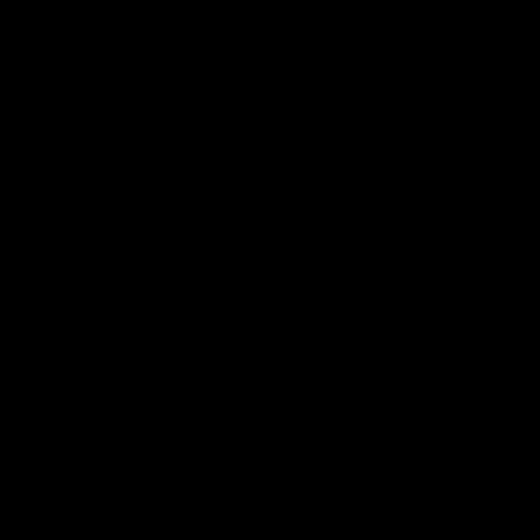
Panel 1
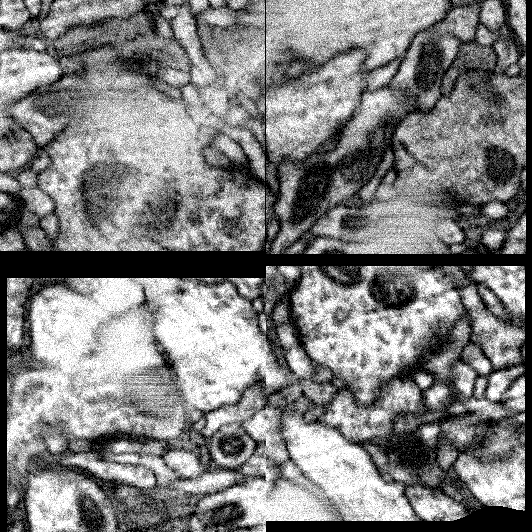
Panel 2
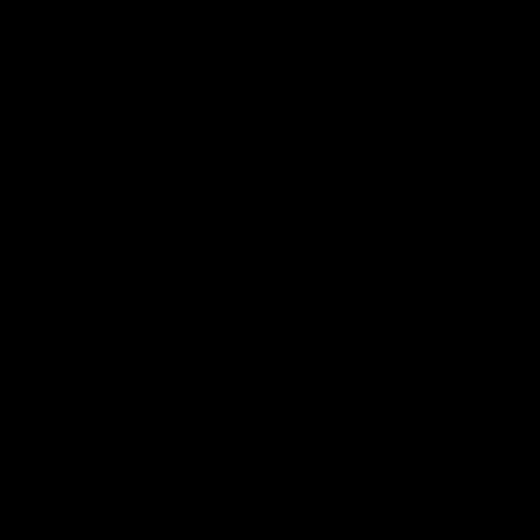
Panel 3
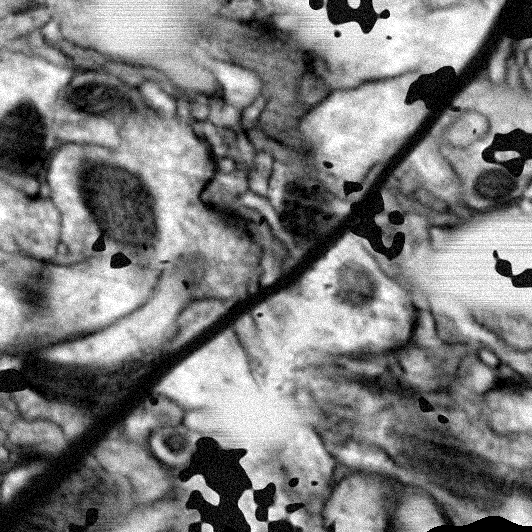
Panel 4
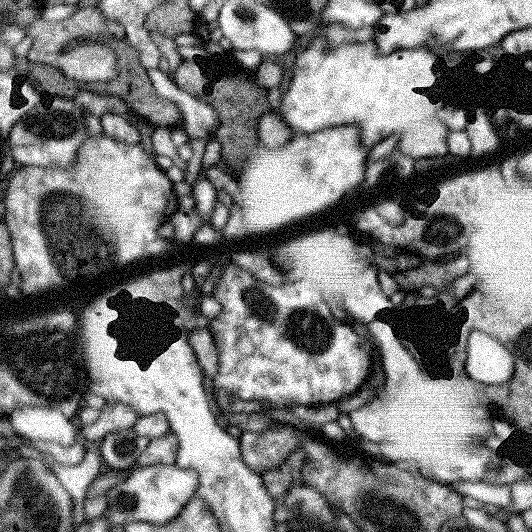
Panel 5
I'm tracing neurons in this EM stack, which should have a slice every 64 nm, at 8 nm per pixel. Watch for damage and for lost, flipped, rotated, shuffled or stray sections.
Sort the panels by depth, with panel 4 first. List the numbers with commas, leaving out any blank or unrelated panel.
4, 5, 2

